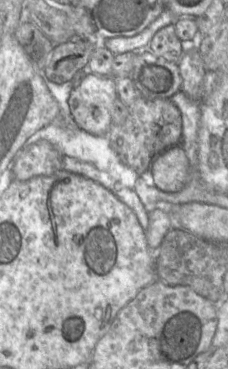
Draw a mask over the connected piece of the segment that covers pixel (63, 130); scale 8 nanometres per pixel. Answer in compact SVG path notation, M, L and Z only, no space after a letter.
M43 77L43 79L52 96L59 104L60 116L53 124L50 124L36 132L27 140L26 144L39 140L47 141L52 144L63 156L69 156L79 161L90 163L97 169L108 173L113 179L135 192L134 186L140 176L119 160L118 156L111 148L108 138L106 136L92 135L80 129L73 120L68 104L70 94L73 90L72 81L57 84L50 81L46 77Z

